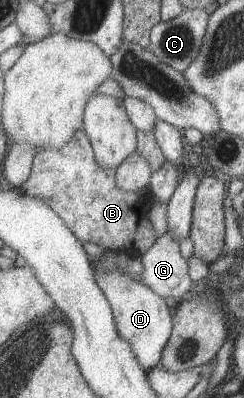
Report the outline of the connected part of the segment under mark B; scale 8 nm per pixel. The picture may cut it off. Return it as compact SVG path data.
M82 129L62 149L37 149L32 175L22 190L43 199L84 245L96 244L106 251L141 257L146 253L144 248L153 246L157 239L156 229L148 219L151 199L117 188L116 171L97 163L92 141Z

